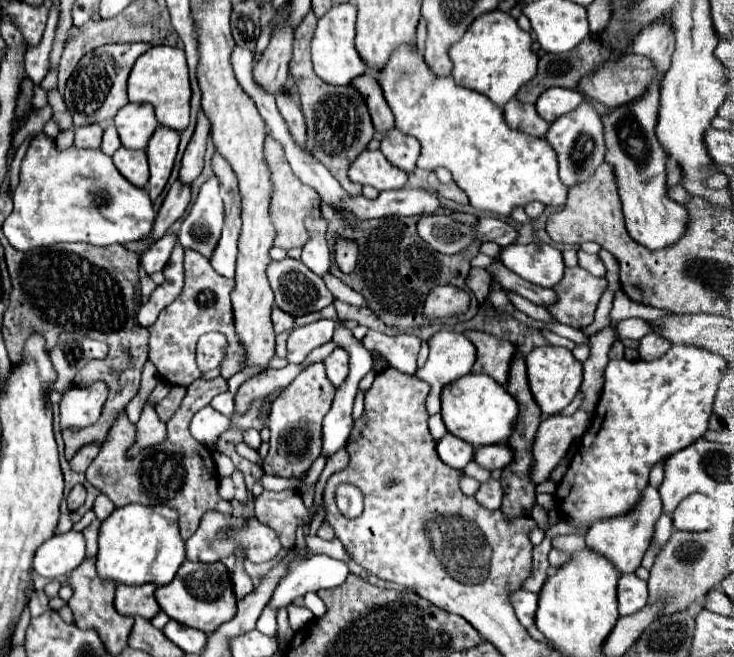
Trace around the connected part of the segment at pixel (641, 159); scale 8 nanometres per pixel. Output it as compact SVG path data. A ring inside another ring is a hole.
M654 82L644 98L628 106L620 106L604 118L604 160L612 166L616 176L616 186L624 206L628 234L648 250L664 250L676 244L684 236L684 230L688 230L690 220L688 210L666 196L668 158L654 134L658 122L658 98L660 90Z

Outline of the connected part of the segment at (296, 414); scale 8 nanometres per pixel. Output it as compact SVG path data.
M312 364L296 376L296 380L282 390L282 394L272 402L268 414L270 428L270 450L264 458L264 472L274 476L300 476L310 468L310 464L322 452L322 420L332 406L336 388L328 382L324 364Z

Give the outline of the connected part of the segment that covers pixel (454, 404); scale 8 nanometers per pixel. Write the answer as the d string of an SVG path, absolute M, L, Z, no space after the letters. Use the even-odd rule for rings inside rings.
M466 374L464 378L450 382L440 392L440 402L440 414L448 432L466 440L472 446L504 444L514 432L518 404L502 384L494 382L494 378L488 378L486 374Z

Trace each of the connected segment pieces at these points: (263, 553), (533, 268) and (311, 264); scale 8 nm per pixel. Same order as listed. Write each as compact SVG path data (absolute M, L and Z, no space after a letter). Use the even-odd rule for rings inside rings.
M206 512L196 534L186 540L186 560L218 562L220 558L234 554L236 548L246 548L246 558L252 562L268 562L276 558L278 552L282 550L276 532L258 522L256 518L244 518L244 516L234 518L234 516L224 516L220 512Z
M512 244L502 250L502 264L542 288L554 288L566 270L562 252L548 244Z
M308 216L308 222L304 222L304 226L308 226L308 242L302 248L300 260L322 278L330 274L330 248L326 240L328 222L324 216Z

